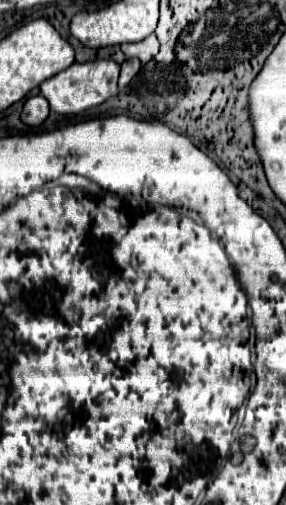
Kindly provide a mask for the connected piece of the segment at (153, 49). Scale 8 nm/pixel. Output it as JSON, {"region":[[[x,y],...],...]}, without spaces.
{"region":[[[150,35],[138,43],[122,43],[120,49],[126,57],[138,57],[142,61],[142,65],[146,65],[158,53],[158,39],[156,39],[156,35]]]}

